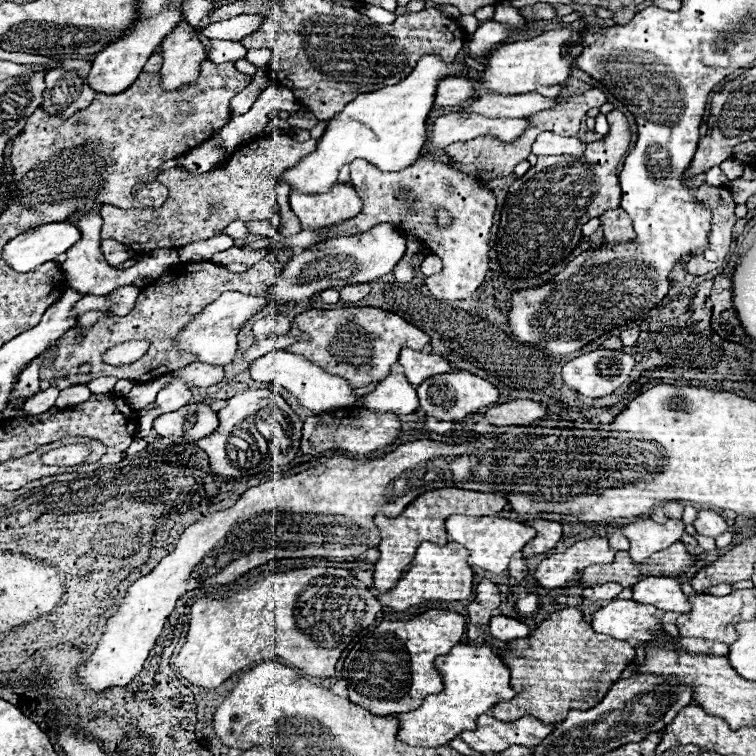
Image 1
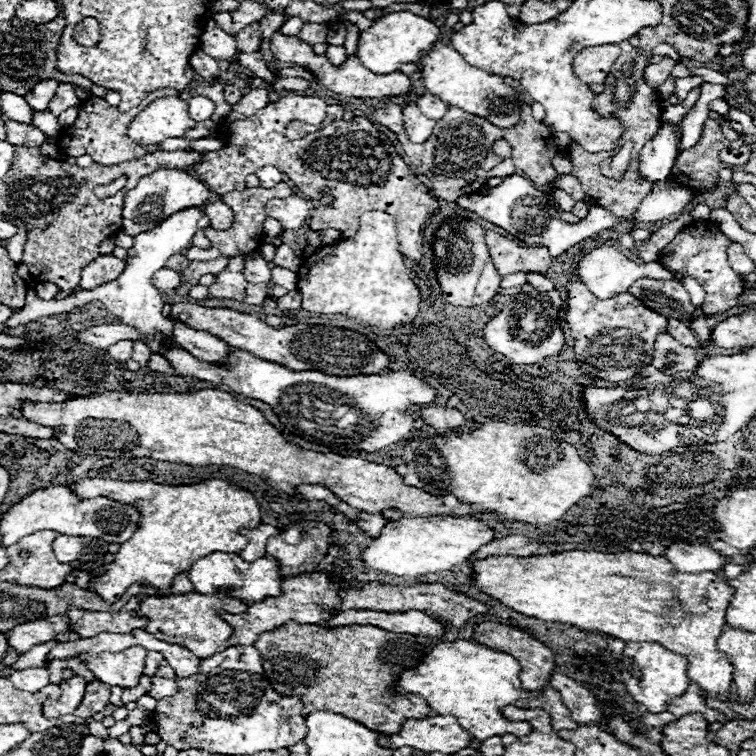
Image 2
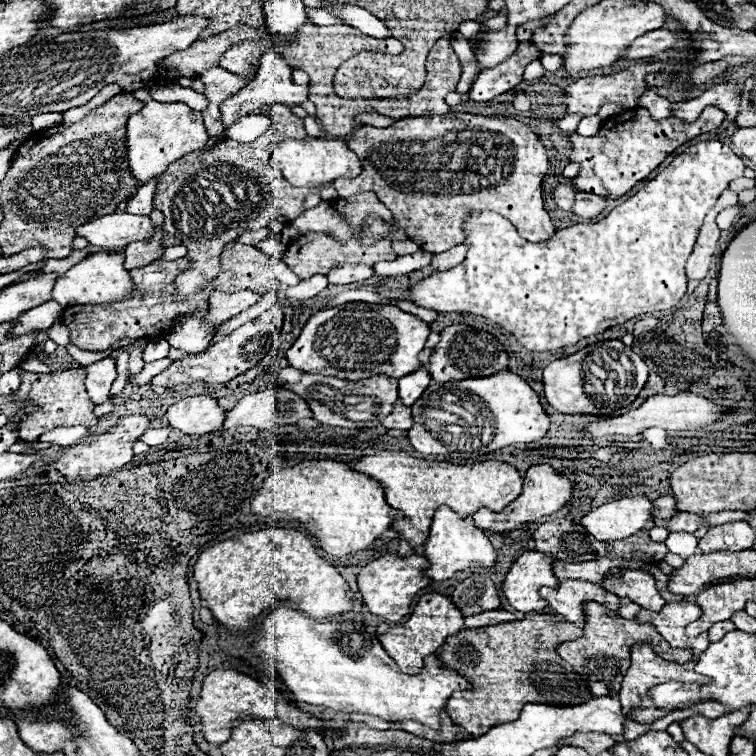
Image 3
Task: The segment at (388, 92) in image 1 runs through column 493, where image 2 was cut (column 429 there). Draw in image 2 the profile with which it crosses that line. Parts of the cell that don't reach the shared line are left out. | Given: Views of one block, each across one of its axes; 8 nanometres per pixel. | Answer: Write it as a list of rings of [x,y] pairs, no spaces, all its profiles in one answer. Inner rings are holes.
[[[394,12],[388,16],[378,18],[372,28],[360,32],[360,42],[358,42],[358,58],[368,70],[376,74],[392,74],[398,72],[402,64],[418,62],[428,50],[432,50],[434,42],[440,36],[440,28],[422,16],[416,16],[412,12]]]

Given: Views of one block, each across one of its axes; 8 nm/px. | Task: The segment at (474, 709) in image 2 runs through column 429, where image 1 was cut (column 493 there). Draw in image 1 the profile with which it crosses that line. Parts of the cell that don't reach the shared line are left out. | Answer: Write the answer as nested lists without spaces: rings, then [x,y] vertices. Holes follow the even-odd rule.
[[[456,644],[450,654],[436,658],[436,670],[442,676],[444,690],[434,696],[426,696],[416,710],[396,714],[400,724],[396,738],[404,744],[422,748],[444,746],[462,730],[474,730],[476,718],[490,712],[496,702],[514,698],[508,668],[488,646],[472,648],[468,644]]]

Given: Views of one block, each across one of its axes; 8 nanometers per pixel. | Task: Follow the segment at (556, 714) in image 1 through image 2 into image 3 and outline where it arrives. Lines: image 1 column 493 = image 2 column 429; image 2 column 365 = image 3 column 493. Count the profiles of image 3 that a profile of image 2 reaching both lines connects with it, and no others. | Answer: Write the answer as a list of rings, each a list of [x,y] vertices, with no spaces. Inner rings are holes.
[[[530,614],[524,620],[460,630],[448,636],[438,648],[438,660],[444,668],[454,670],[472,684],[470,690],[456,692],[448,698],[448,716],[456,726],[478,738],[496,724],[516,720],[528,702],[574,706],[590,700],[592,694],[586,680],[556,654],[562,642],[580,636],[582,628],[572,622],[558,622],[552,614]]]

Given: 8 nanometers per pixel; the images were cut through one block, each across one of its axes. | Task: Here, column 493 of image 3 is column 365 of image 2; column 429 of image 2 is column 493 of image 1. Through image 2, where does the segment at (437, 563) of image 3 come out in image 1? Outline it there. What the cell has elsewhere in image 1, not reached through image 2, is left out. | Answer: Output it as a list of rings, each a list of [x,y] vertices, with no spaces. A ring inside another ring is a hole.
[[[450,516],[444,524],[448,532],[448,542],[458,542],[470,550],[468,564],[488,570],[492,574],[502,574],[508,568],[510,558],[520,552],[536,534],[532,526],[524,526],[520,522],[496,516]]]

